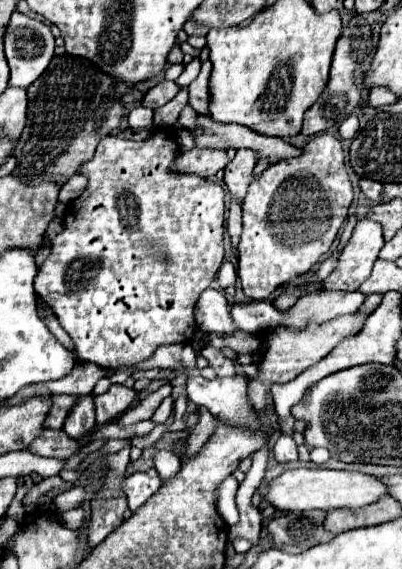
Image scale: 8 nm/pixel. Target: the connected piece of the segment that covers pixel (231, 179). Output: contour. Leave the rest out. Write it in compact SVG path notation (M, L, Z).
M241 148L241 150L237 150L237 156L225 166L225 180L223 182L229 188L229 192L233 196L237 196L239 200L245 198L245 190L249 186L249 178L253 174L257 160L259 160L259 156L255 150Z

